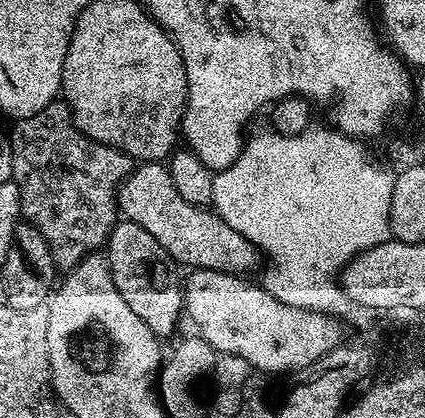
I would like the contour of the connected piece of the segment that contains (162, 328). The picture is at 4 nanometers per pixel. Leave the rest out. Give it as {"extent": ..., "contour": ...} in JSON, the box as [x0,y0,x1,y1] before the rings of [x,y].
{"extent":[109,221,185,337],"contour":[[[130,221],[116,223],[111,231],[109,240],[109,274],[111,286],[125,297],[125,305],[145,321],[147,328],[156,337],[171,335],[180,317],[185,311],[185,291],[181,286],[181,275],[177,270],[177,264],[166,249],[153,237],[153,233],[145,233],[141,225]]]}

